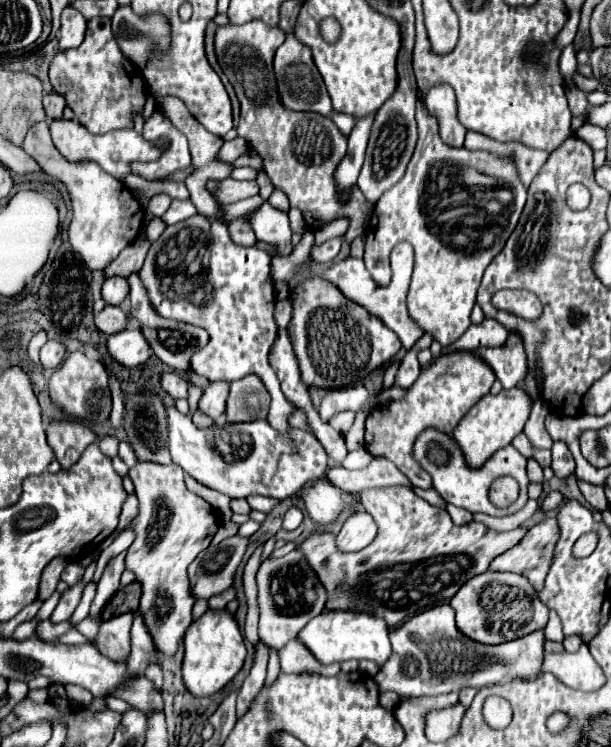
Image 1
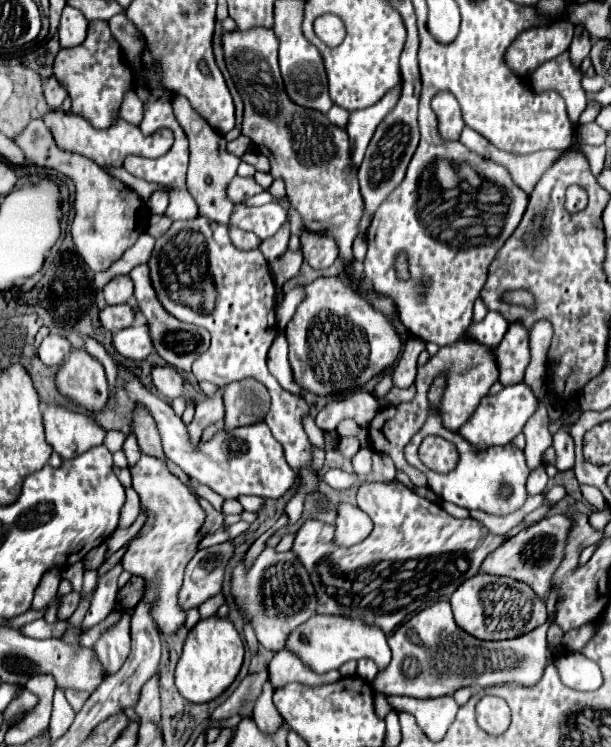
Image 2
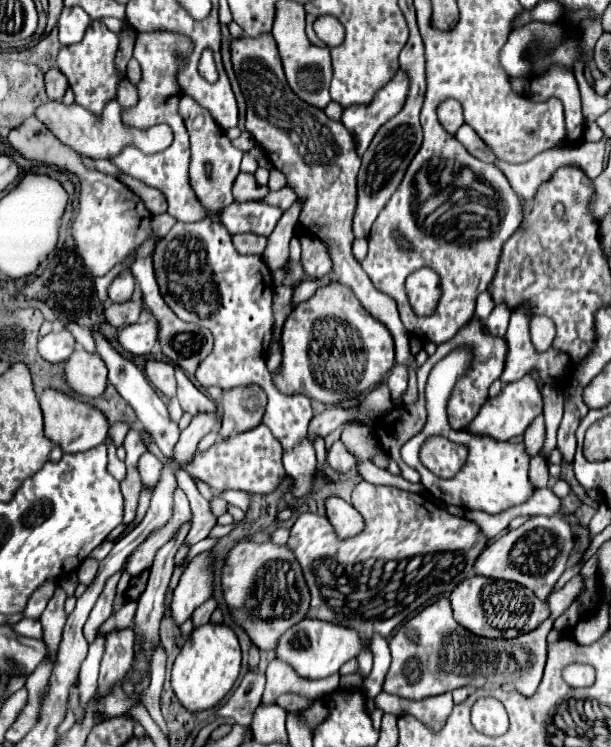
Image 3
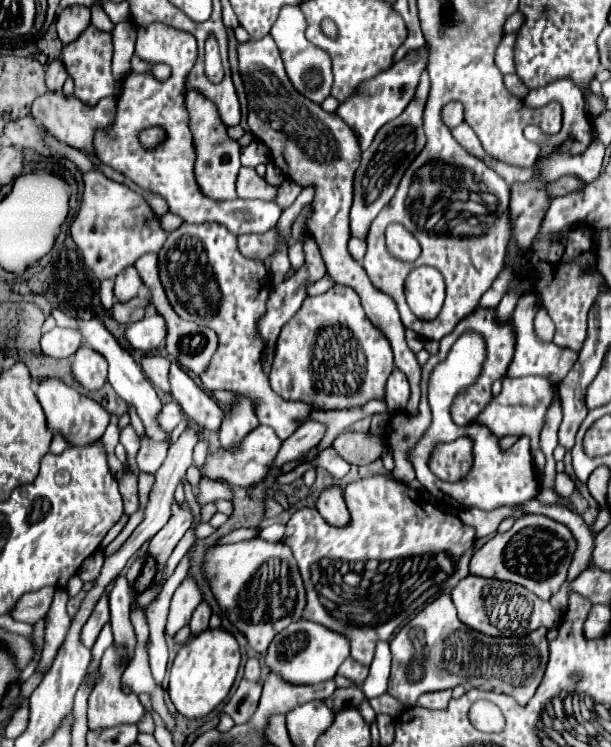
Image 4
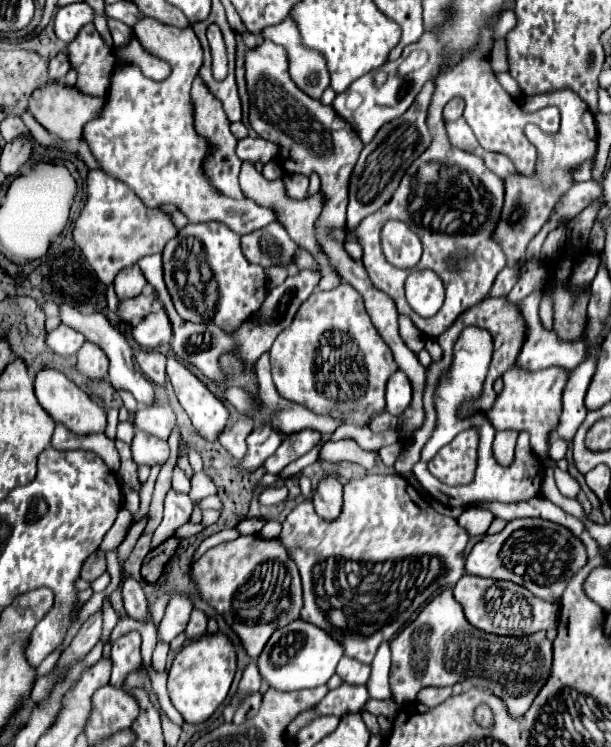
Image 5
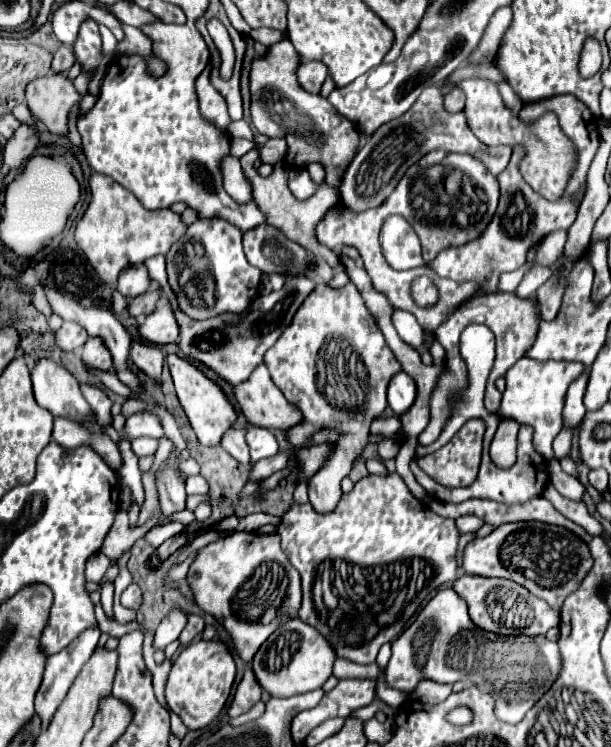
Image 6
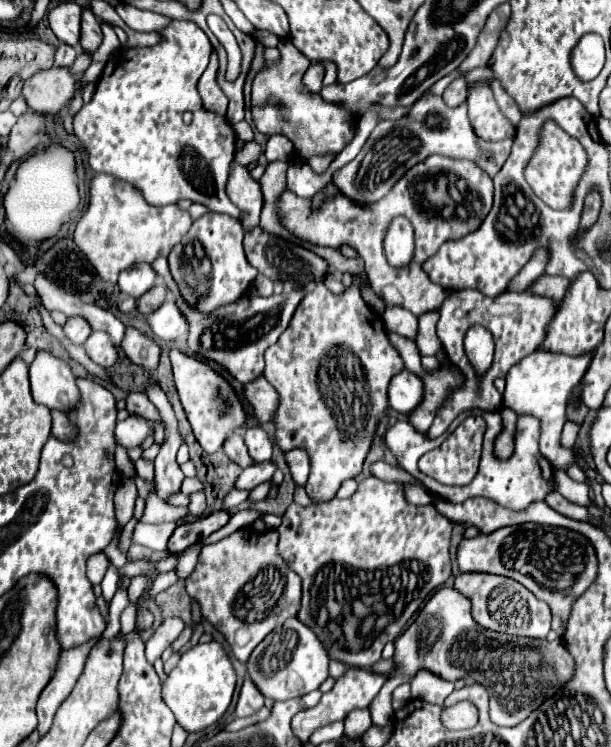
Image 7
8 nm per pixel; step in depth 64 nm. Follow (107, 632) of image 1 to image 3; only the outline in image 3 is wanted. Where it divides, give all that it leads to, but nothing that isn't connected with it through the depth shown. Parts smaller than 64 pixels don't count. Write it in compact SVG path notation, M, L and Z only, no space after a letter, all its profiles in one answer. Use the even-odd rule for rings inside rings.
M124 628L118 632L110 632L106 640L106 652L100 664L100 678L98 678L98 696L104 698L130 670L134 652L134 632L132 628Z

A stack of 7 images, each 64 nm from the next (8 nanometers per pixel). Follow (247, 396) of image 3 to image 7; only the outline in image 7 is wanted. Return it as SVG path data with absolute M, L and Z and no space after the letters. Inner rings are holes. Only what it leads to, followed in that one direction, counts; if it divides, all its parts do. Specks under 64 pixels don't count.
M240 434L228 436L228 440L224 442L224 452L230 456L232 462L240 464L242 468L248 468L248 466L256 464L256 462L250 458L250 454L248 454L248 450L246 450L246 444L242 442L242 436L240 436Z

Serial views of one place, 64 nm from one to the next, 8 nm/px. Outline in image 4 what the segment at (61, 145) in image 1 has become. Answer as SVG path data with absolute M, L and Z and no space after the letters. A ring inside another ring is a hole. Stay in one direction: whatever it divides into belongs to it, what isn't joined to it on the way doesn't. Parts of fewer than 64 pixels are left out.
M46 92L38 96L32 104L32 118L40 120L44 128L60 142L78 148L82 152L94 152L92 148L92 138L96 128L106 128L114 120L114 108L116 108L116 98L104 98L100 104L88 106L82 100L76 100L74 96L64 96L62 92ZM148 128L140 134L140 142L146 146L146 148L154 148L158 142L164 140L164 132L162 128Z

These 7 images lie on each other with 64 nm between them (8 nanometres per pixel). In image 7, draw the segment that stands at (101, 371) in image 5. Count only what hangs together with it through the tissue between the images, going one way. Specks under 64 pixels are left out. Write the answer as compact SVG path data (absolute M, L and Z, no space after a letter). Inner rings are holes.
M92 332L84 348L86 348L86 354L104 368L110 368L120 356L120 352L116 352L116 344L112 344L112 338L106 332Z

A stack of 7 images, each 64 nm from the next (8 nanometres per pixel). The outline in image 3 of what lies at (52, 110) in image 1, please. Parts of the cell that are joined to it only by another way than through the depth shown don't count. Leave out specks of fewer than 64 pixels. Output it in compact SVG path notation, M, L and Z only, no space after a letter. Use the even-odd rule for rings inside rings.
M54 66L46 72L46 94L50 100L60 100L68 88L68 80Z

